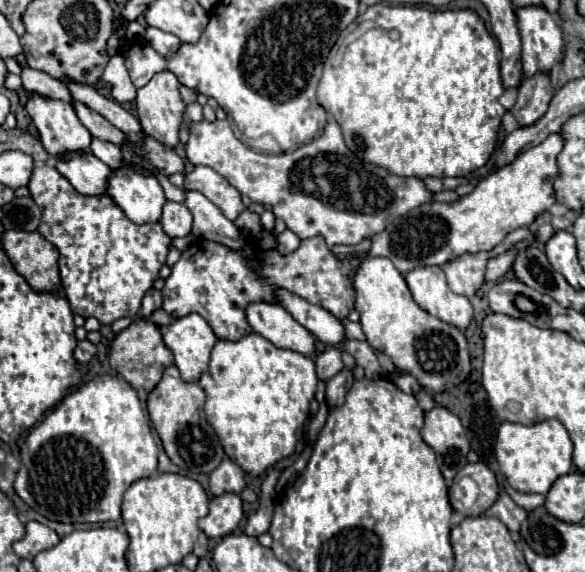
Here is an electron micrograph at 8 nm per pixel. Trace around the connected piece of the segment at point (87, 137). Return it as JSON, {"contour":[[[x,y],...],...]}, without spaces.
{"contour":[[[31,97],[27,111],[37,125],[41,143],[49,157],[65,157],[65,153],[87,153],[93,135],[81,125],[73,107],[65,101]]]}

